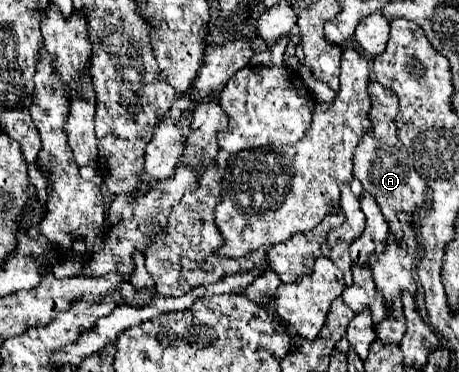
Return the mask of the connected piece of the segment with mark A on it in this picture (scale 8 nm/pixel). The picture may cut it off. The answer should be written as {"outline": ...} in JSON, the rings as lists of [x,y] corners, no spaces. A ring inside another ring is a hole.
{"outline":[[[376,81],[370,83],[368,93],[372,99],[372,107],[368,111],[368,117],[372,121],[372,131],[364,135],[364,139],[360,141],[360,145],[354,151],[354,177],[360,179],[364,191],[368,191],[376,197],[390,229],[400,237],[402,227],[400,227],[396,213],[404,211],[406,215],[412,215],[414,211],[424,209],[426,207],[426,183],[414,171],[412,159],[396,135],[396,121],[394,121],[398,115],[396,93],[392,93],[392,89],[382,87]]]}

